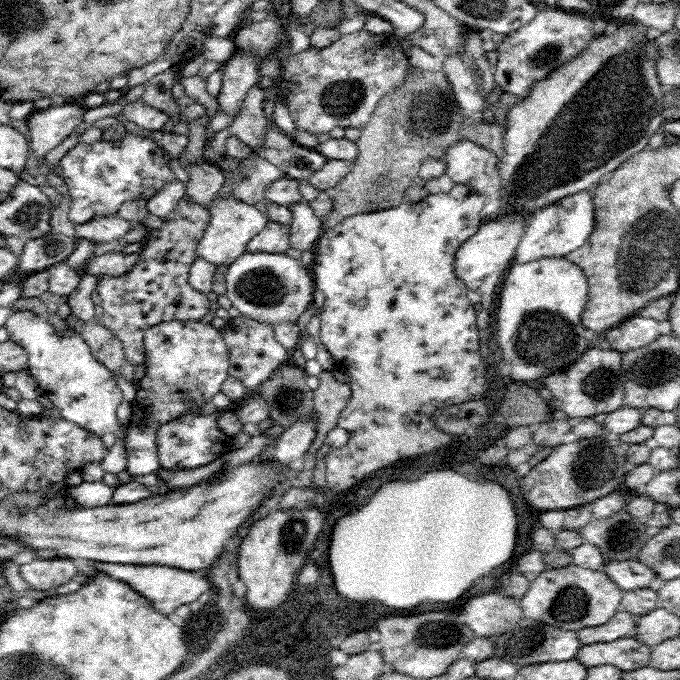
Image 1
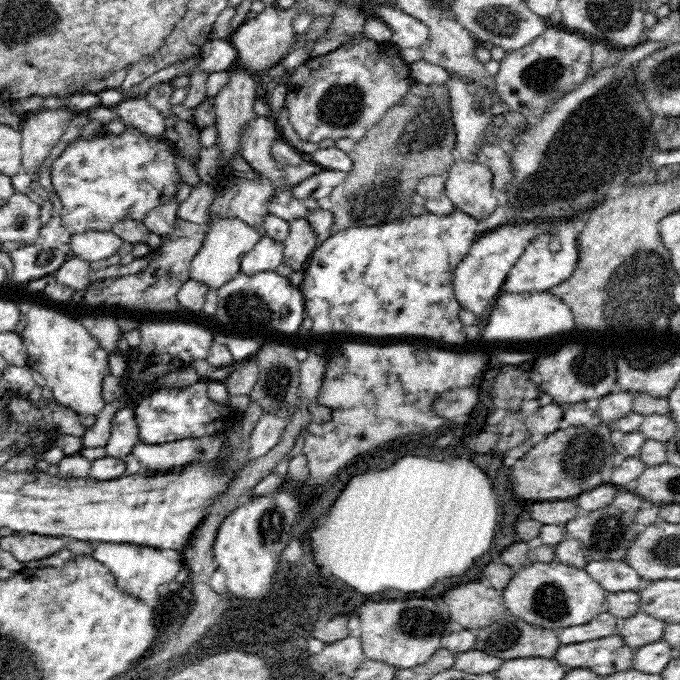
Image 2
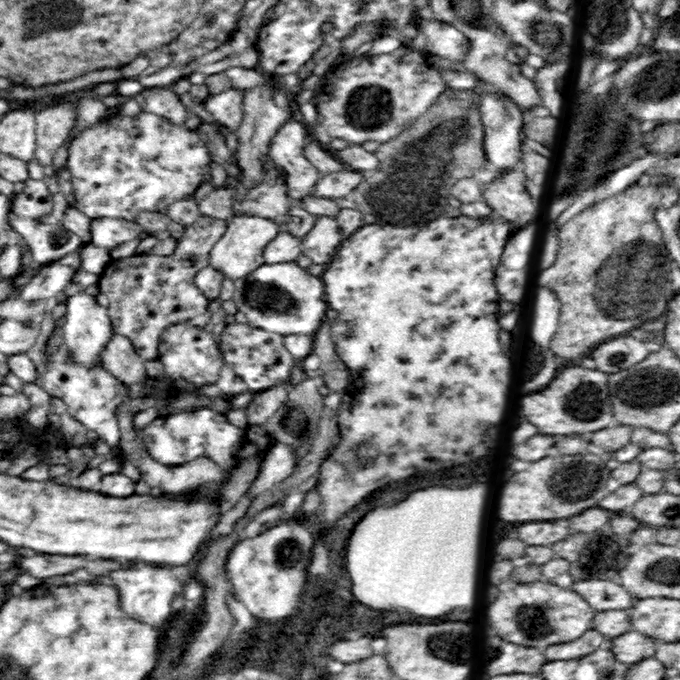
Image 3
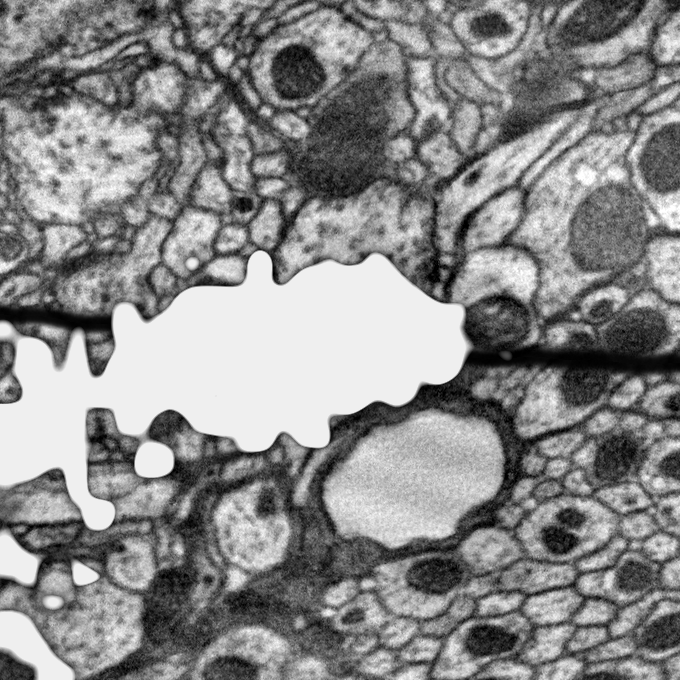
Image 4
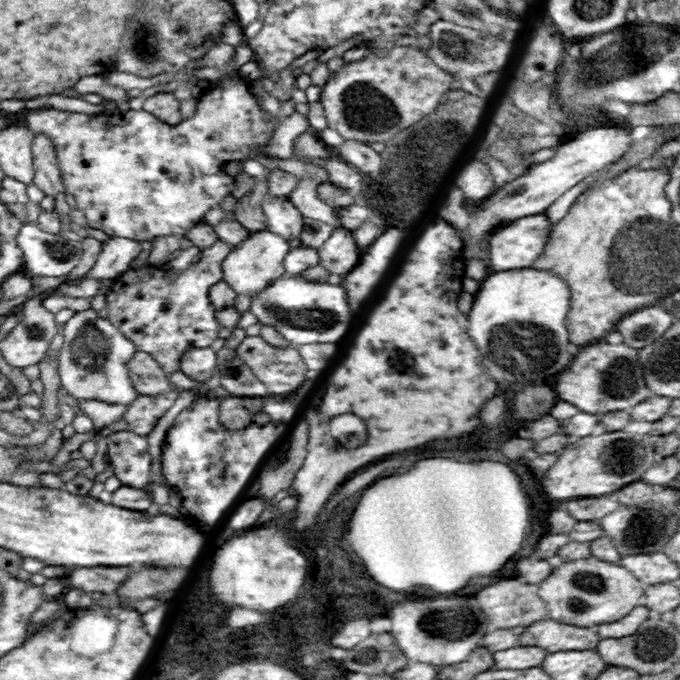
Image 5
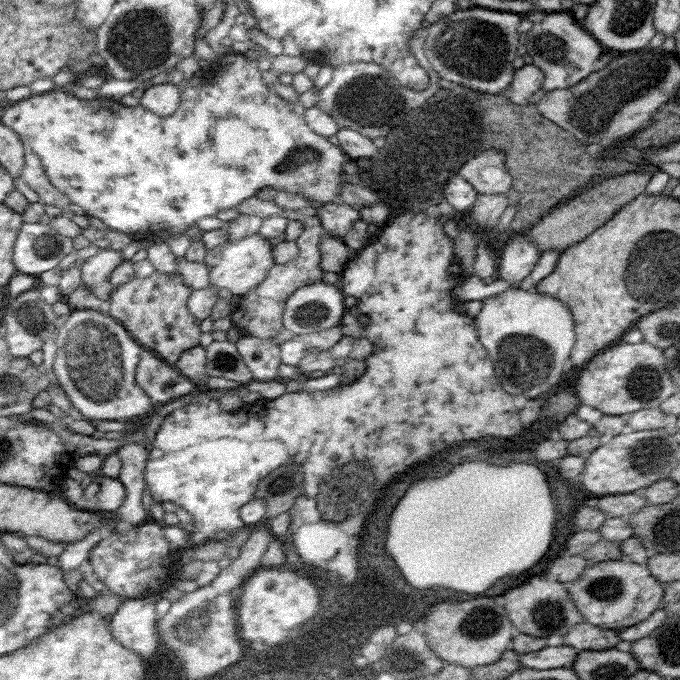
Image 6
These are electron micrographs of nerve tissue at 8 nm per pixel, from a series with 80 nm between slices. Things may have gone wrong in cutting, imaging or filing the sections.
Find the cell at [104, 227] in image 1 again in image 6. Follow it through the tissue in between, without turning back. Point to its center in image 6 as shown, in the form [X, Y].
[98, 272]

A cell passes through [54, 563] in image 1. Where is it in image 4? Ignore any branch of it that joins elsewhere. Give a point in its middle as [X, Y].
[38, 538]

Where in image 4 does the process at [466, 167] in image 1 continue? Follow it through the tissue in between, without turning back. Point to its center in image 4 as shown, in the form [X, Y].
[439, 154]

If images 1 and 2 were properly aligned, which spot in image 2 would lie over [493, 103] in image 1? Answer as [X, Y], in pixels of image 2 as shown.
[489, 117]

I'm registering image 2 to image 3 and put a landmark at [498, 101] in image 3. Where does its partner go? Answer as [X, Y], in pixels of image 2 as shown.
[468, 97]

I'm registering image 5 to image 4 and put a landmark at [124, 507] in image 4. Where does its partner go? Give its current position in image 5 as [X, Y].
[169, 558]

